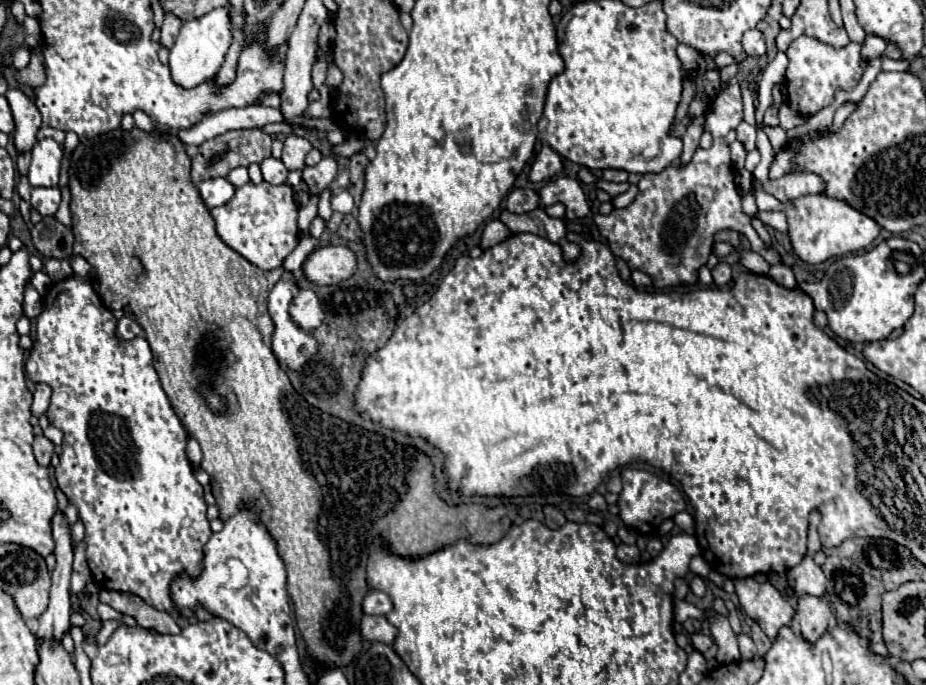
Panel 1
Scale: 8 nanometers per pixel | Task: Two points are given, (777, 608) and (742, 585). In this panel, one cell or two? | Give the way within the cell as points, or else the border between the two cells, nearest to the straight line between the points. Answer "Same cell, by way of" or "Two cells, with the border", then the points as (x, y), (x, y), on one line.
Same cell, by way of (769, 606), (752, 606)

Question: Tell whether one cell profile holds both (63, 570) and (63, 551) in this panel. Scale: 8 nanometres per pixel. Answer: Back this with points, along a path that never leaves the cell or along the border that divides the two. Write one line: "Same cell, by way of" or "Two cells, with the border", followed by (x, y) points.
Same cell, by way of (62, 561)

